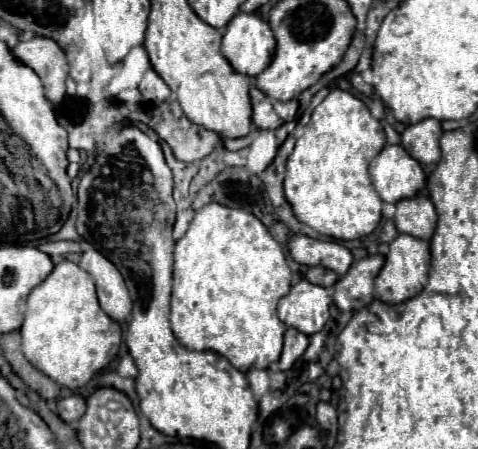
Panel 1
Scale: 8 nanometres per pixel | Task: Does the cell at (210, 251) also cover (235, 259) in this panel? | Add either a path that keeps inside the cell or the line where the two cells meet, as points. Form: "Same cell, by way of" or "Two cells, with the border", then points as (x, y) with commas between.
Same cell, by way of (223, 259)

